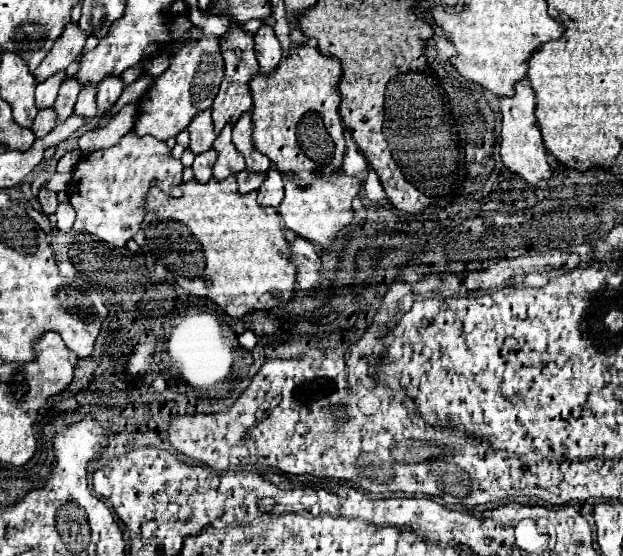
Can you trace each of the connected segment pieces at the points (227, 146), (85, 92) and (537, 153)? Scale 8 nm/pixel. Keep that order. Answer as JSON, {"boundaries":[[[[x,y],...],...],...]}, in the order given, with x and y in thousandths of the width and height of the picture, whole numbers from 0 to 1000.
{"boundaries":[[[[363,223],[343,252],[343,270],[350,273],[350,284],[347,284],[340,309],[343,309],[343,320],[350,320],[350,324],[360,324],[372,313],[382,313],[385,306],[395,302],[392,281],[385,281],[385,273],[372,259],[369,241],[372,241],[372,223]]],[[[132,151],[125,183],[119,191],[119,205],[125,209],[141,209],[151,212],[157,209],[157,191],[154,191],[154,155],[151,151]]],[[[831,147],[825,155],[825,173],[803,173],[803,205],[806,205],[806,234],[803,234],[803,281],[809,299],[815,299],[825,313],[835,313],[851,335],[857,335],[870,320],[883,320],[886,302],[876,288],[876,266],[870,255],[870,241],[857,209],[857,165],[848,147]]]]}

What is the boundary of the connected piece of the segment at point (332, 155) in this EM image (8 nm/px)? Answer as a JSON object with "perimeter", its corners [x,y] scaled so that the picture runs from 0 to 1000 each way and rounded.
{"perimeter":[[[498,79],[469,86],[449,115],[424,137],[414,129],[401,144],[408,180],[404,194],[404,255],[456,313],[475,313],[482,335],[494,331],[501,309],[533,313],[549,299],[552,223],[543,205],[549,119],[539,104],[520,101]]]}

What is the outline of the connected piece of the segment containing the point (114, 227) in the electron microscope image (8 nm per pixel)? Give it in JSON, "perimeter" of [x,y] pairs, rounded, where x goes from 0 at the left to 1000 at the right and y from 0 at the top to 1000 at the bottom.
{"perimeter":[[[215,234],[205,237],[202,245],[193,248],[193,255],[186,263],[157,270],[157,273],[144,273],[135,277],[128,284],[128,291],[122,295],[122,306],[116,309],[116,327],[112,327],[112,367],[122,378],[122,396],[119,396],[119,414],[122,417],[141,417],[148,424],[154,424],[157,432],[167,432],[180,442],[202,442],[202,435],[215,424],[215,417],[225,410],[228,396],[231,396],[231,353],[244,331],[244,324],[257,327],[254,338],[273,353],[289,353],[289,338],[286,331],[292,327],[292,295],[289,288],[276,284],[273,266],[250,252],[247,245],[222,245]]]}

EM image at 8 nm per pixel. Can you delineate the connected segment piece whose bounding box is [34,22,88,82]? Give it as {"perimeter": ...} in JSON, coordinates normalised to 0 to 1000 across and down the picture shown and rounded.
{"perimeter":[[[109,40],[103,47],[100,65],[87,76],[83,90],[77,94],[77,101],[67,108],[67,115],[58,122],[55,137],[61,140],[61,147],[74,144],[77,137],[83,137],[93,126],[106,126],[109,115],[132,94],[135,79],[138,79],[138,61],[128,50],[128,43],[122,40]]]}

